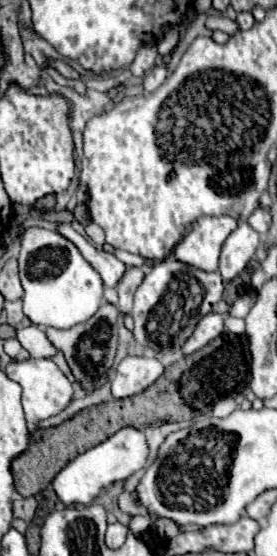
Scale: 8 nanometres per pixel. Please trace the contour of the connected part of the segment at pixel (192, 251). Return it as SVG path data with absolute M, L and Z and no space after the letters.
M203 216L193 222L191 232L175 246L173 254L183 264L215 272L221 246L235 228L237 220L231 216Z

